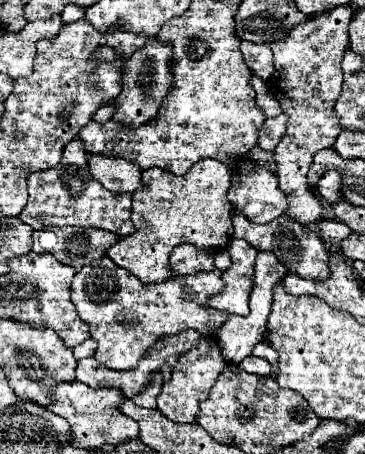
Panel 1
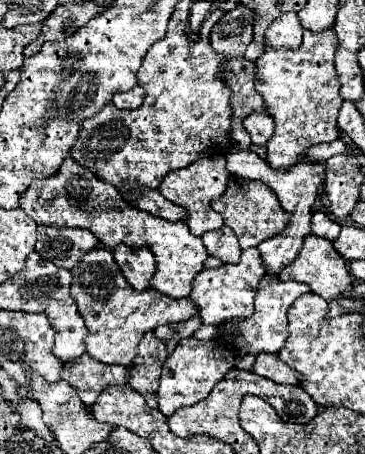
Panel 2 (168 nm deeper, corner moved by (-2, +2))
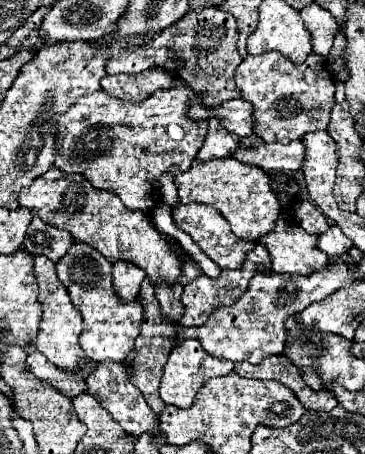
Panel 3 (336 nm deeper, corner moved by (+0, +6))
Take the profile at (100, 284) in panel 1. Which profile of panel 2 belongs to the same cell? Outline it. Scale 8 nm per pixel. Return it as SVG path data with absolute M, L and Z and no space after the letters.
M102 246L86 254L72 274L72 298L90 330L86 336L86 352L104 364L130 366L138 354L138 342L146 332L156 330L156 326L184 322L198 314L190 296L176 300L154 288L146 288L142 292L134 290L120 272L112 252Z

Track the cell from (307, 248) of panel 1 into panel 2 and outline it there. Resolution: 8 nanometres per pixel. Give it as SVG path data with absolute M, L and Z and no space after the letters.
M238 176L230 178L230 186L226 188L226 194L220 200L214 200L212 206L216 212L222 214L226 226L234 230L242 248L258 246L264 240L264 236L280 234L290 222L290 212L286 212L280 206L276 194L266 184L256 180L244 180Z

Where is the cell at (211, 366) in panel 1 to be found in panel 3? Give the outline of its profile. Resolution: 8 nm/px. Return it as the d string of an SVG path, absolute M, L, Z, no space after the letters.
M196 340L180 342L180 346L176 346L170 352L168 364L164 368L162 386L160 386L160 398L166 404L172 404L176 408L190 408L192 402L194 402L196 392L200 392L200 388L204 386L204 382L210 380L210 378L216 378L216 376L230 374L232 366L234 366L232 362L220 362L220 358L212 358L210 354L204 354L204 348Z

